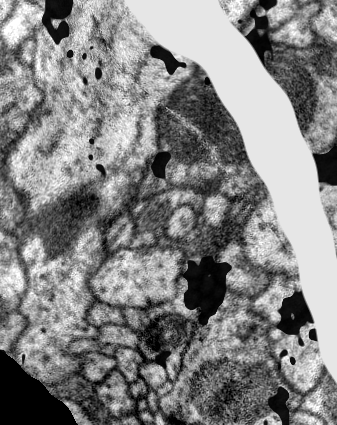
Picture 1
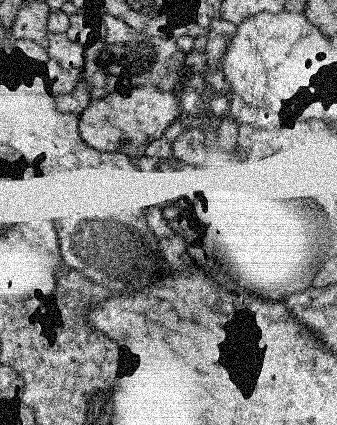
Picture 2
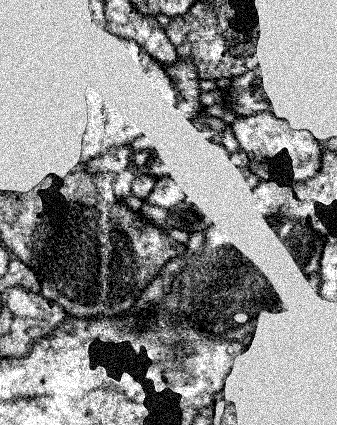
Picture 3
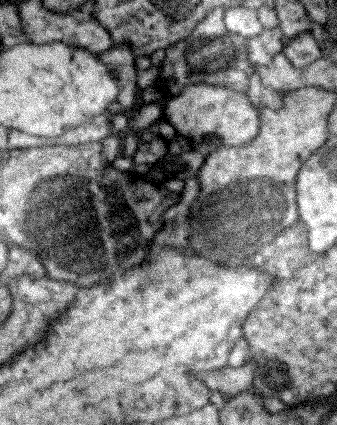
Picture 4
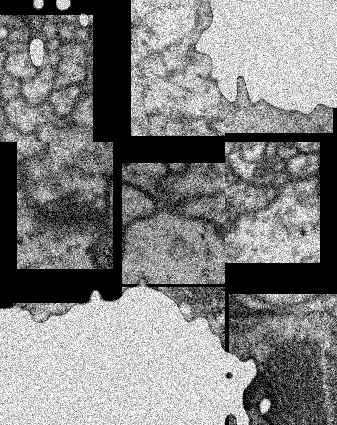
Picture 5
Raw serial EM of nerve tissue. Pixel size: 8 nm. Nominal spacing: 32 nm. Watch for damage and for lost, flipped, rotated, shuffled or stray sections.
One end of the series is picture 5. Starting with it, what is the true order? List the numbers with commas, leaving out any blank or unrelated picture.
5, 1, 2, 4, 3

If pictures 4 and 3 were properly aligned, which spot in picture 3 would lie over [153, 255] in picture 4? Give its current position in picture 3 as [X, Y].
[144, 303]

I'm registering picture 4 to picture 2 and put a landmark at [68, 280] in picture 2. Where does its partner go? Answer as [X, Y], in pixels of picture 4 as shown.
[296, 238]

